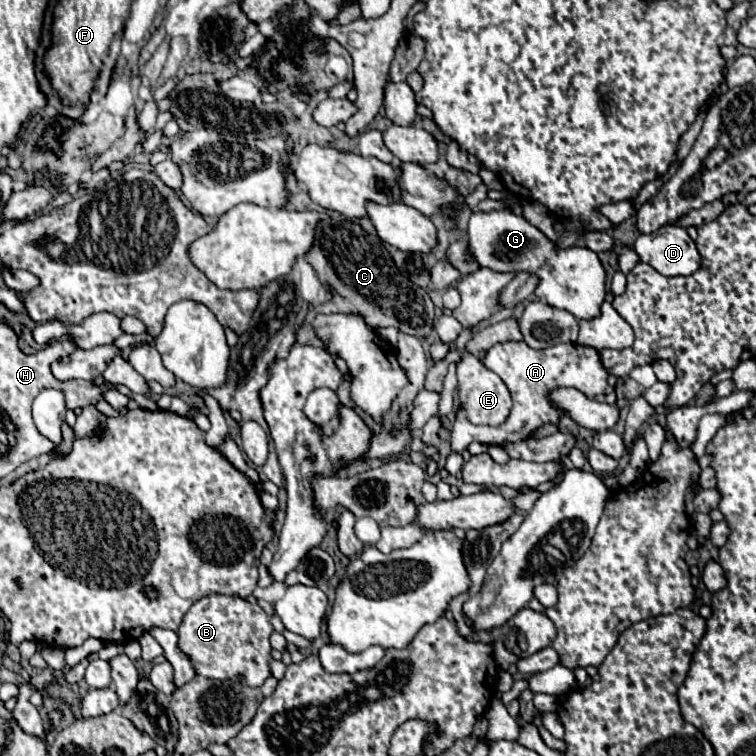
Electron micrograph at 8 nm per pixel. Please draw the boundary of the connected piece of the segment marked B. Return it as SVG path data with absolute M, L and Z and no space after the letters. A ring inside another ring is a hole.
M209 595L199 599L185 613L185 619L177 629L177 645L189 655L197 675L219 681L229 679L247 687L261 687L261 683L271 677L271 633L273 625L269 615L257 603L231 595Z

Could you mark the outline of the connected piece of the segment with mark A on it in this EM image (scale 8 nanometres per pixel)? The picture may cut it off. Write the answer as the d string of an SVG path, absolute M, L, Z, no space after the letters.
M513 341L499 343L487 351L483 365L503 379L503 383L511 391L513 409L503 425L491 427L491 425L469 423L469 419L465 415L465 407L459 405L457 419L455 419L453 429L451 429L451 451L459 453L459 455L463 451L467 451L467 447L473 441L479 441L483 445L505 447L507 443L519 443L519 441L529 439L539 427L543 427L547 423L557 425L563 417L563 411L553 407L551 399L549 399L549 391L555 391L557 387L573 387L589 399L595 399L597 395L613 393L613 387L607 383L609 373L601 365L599 353L593 347L585 347L585 345L577 345L577 343L555 345L555 347L541 349L541 351L531 349L523 341L521 343L513 343Z

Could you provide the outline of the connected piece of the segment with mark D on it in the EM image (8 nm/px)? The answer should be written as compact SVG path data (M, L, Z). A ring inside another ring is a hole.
M665 225L649 235L639 235L633 247L639 259L661 275L693 275L701 267L701 255L683 227Z

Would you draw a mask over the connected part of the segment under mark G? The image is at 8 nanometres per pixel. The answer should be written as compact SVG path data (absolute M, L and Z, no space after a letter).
M509 209L499 211L473 211L467 227L469 253L479 261L481 267L493 271L531 271L541 281L535 289L539 299L547 301L555 309L565 309L575 319L595 319L601 315L601 303L606 296L606 272L597 257L587 247L557 249L537 227L533 227L523 215L515 215Z

